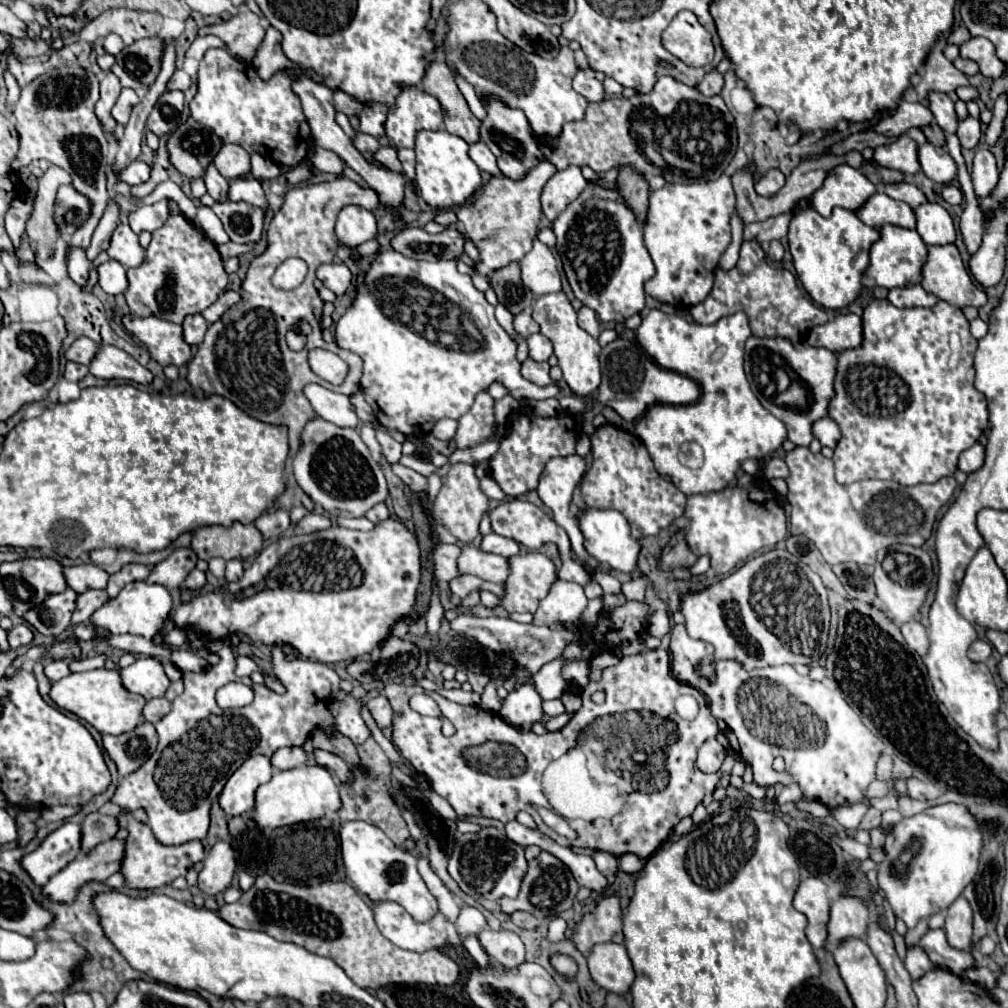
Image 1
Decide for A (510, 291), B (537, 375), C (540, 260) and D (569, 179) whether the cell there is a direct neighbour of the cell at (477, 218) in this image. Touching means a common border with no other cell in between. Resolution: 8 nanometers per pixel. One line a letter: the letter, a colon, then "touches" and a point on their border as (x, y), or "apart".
A: touches (501, 267)
B: apart
C: touches (530, 250)
D: touches (540, 194)

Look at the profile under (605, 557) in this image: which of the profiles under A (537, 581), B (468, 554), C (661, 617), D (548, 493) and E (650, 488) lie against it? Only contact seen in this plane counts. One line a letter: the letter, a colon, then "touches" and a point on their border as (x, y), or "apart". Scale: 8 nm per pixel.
A: apart
B: apart
C: apart
D: touches (583, 543)
E: touches (621, 514)

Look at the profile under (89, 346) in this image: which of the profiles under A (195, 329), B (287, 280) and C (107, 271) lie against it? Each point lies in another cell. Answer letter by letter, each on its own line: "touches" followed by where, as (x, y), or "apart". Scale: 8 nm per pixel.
A: apart
B: apart
C: apart

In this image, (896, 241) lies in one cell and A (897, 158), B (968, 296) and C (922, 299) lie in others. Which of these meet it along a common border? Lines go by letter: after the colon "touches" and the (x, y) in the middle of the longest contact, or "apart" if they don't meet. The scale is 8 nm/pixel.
A: apart
B: touches (922, 264)
C: touches (904, 286)

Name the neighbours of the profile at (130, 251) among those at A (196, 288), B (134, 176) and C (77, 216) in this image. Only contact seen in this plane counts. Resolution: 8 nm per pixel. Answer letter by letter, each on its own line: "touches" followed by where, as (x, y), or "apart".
A: touches (140, 264)
B: apart
C: apart

